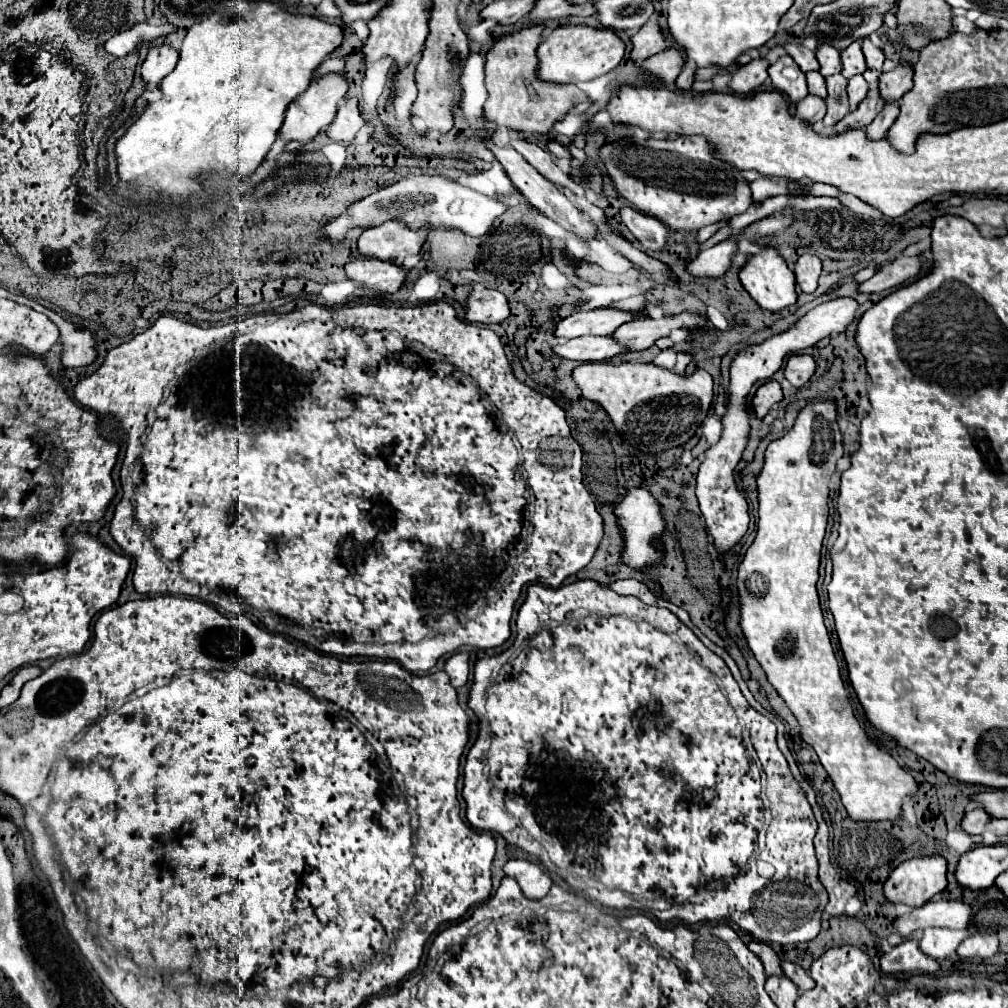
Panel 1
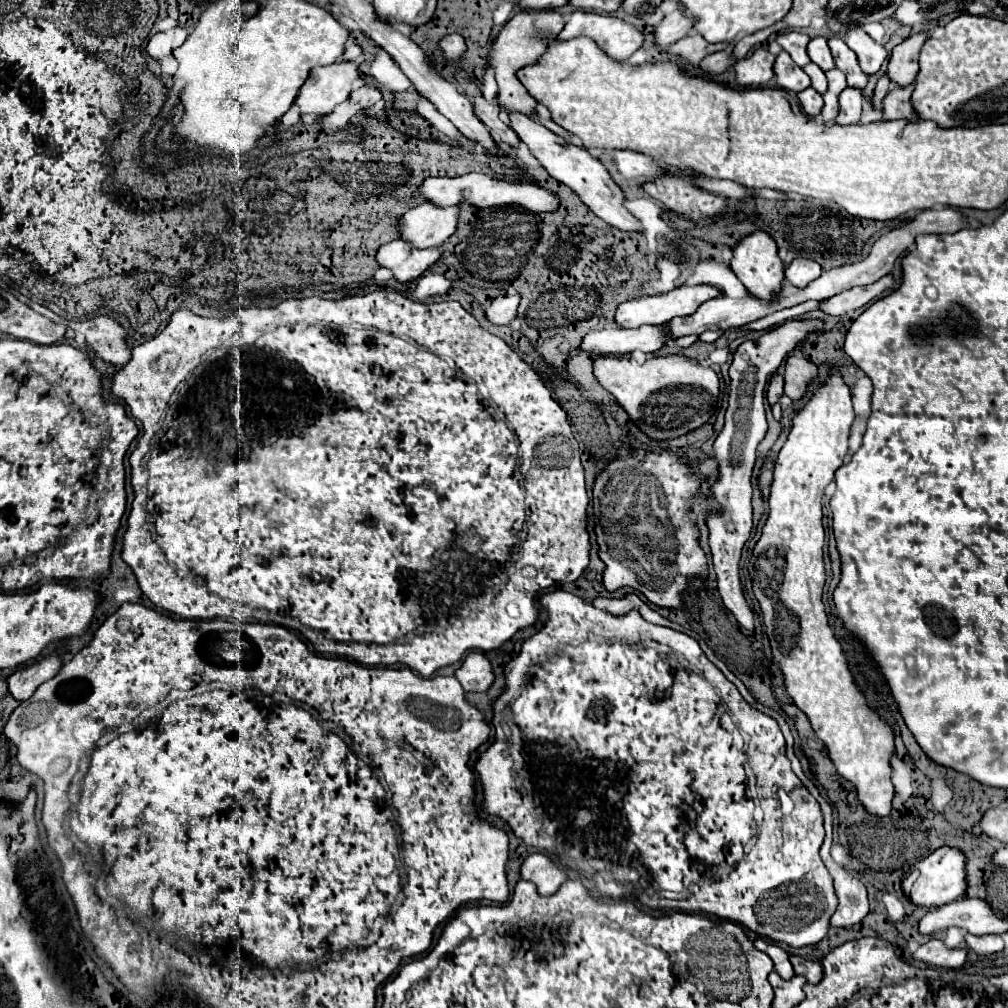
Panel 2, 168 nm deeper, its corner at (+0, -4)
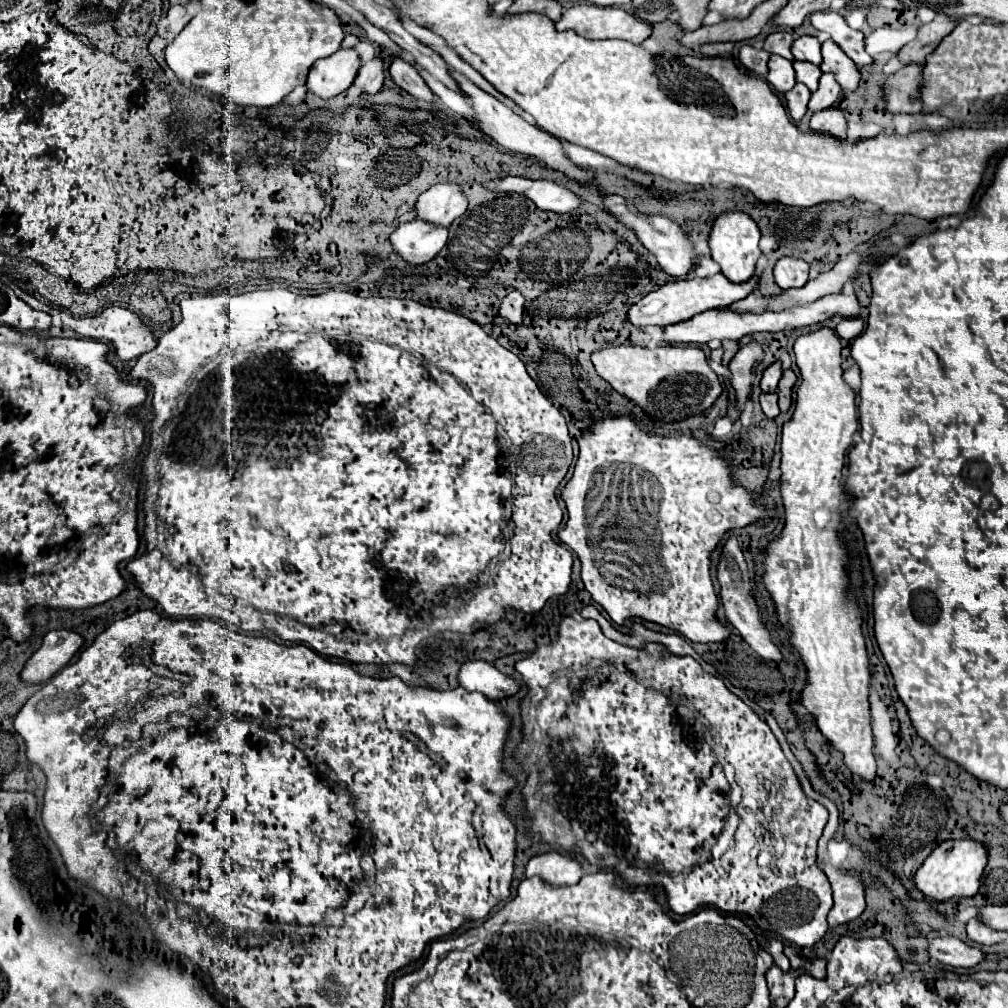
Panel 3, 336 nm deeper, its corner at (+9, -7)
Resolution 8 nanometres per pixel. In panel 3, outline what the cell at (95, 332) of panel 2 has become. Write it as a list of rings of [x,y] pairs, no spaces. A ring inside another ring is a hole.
[[[108,306],[104,308],[100,314],[96,316],[86,316],[86,318],[72,318],[70,316],[70,328],[82,336],[82,338],[90,338],[90,340],[100,340],[100,342],[110,342],[116,356],[122,360],[122,362],[128,362],[128,360],[134,360],[138,356],[142,356],[144,352],[148,352],[154,344],[156,344],[156,338],[154,334],[142,324],[142,320],[126,310],[126,308],[120,308],[120,306]]]

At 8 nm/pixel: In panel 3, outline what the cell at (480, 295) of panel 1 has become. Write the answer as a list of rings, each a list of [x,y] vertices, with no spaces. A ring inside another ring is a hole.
[[[512,290],[506,294],[506,298],[500,304],[498,314],[506,318],[510,324],[520,324],[522,322],[522,312],[524,312],[524,298],[520,296],[518,290]]]

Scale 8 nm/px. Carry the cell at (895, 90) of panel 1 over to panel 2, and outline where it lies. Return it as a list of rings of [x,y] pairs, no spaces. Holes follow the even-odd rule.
[[[913,33],[901,45],[897,45],[891,53],[887,75],[897,85],[909,85],[915,81],[919,73],[919,51],[927,41],[927,33]]]

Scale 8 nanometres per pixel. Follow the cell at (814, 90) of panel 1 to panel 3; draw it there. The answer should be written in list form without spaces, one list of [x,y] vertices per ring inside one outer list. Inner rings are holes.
[[[794,62],[794,70],[796,70],[796,80],[806,84],[810,88],[810,92],[814,92],[818,88],[818,78],[822,74],[822,70],[810,62]]]

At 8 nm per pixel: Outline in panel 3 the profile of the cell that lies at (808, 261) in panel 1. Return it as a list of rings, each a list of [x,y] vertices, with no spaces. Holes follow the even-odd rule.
[[[784,256],[774,266],[774,278],[782,290],[800,288],[808,280],[808,264],[800,258]]]

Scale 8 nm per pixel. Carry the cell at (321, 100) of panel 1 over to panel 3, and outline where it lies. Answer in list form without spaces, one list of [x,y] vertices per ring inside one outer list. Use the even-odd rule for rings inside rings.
[[[344,50],[330,54],[328,58],[318,60],[308,74],[306,88],[308,94],[314,94],[322,100],[330,100],[342,94],[354,80],[360,66],[360,58],[356,50]]]

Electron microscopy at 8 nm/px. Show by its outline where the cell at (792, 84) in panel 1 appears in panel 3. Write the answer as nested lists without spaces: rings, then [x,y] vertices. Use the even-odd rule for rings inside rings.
[[[772,54],[770,56],[770,62],[768,62],[768,82],[770,86],[774,86],[776,92],[788,92],[790,88],[796,86],[796,74],[794,74],[794,68],[792,68],[792,62],[788,62],[786,58],[782,56],[776,56]]]

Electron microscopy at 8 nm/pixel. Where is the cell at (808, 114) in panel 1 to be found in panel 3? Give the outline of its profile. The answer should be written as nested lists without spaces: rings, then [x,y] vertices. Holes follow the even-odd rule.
[[[796,84],[790,92],[786,92],[786,100],[788,100],[788,110],[794,122],[800,122],[806,114],[806,106],[810,100],[810,90],[804,84]]]

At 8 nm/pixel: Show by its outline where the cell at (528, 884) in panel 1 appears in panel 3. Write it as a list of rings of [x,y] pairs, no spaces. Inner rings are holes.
[[[546,852],[530,858],[526,864],[526,876],[540,876],[548,886],[570,886],[576,884],[584,872],[574,858],[560,852]]]

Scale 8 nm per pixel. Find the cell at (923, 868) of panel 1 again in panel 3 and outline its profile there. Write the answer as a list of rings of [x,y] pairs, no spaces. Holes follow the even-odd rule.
[[[946,840],[934,848],[934,852],[922,862],[914,874],[914,886],[922,896],[942,902],[948,898],[974,896],[980,888],[980,876],[986,866],[986,848],[976,840]]]

